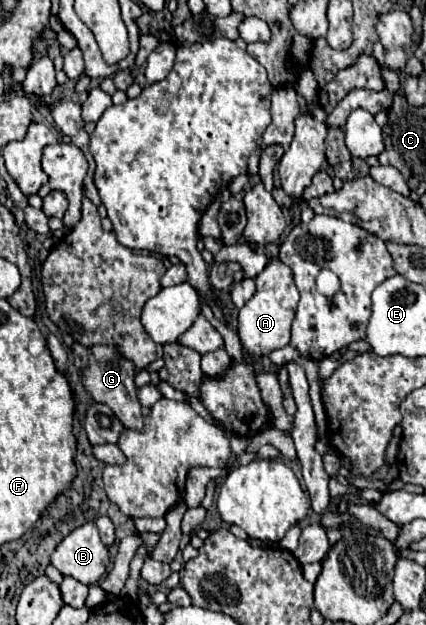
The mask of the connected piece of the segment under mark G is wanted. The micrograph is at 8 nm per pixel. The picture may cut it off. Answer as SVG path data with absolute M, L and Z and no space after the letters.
M97 345L89 351L89 367L83 371L83 383L87 391L93 395L97 403L103 403L111 407L111 411L117 415L117 419L123 423L125 429L141 431L143 429L143 413L141 413L141 403L137 397L137 387L135 387L135 369L131 361L127 361L115 347L107 345Z

